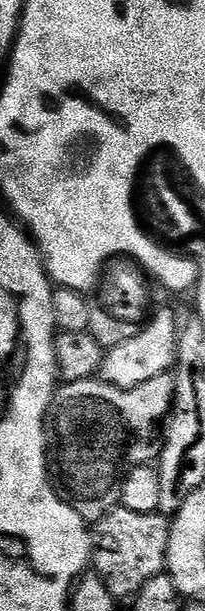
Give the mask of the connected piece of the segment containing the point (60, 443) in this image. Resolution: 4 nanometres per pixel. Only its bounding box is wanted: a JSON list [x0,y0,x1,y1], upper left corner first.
[45,373,174,521]

